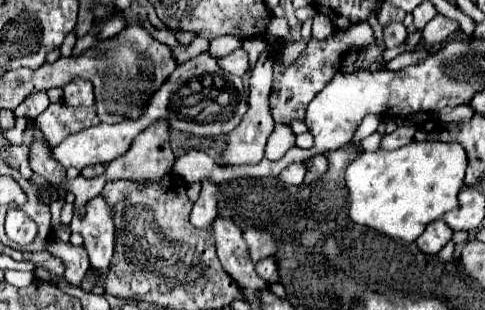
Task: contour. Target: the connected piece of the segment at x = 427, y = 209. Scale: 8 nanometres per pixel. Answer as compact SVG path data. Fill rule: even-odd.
M414 140L396 150L362 152L346 168L350 218L356 224L370 226L390 238L404 242L414 242L424 232L416 240L418 248L424 254L438 254L454 234L454 230L440 218L448 210L460 206L458 194L464 188L466 166L468 160L464 148L460 144L440 140Z

